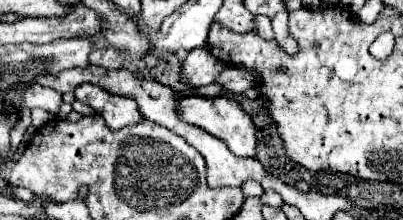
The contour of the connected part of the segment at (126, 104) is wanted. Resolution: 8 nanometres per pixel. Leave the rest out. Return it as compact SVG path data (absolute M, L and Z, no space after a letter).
M84 83L84 85L76 87L74 95L76 95L78 101L90 103L90 107L98 115L102 115L106 125L114 131L122 129L122 127L128 127L128 125L136 125L144 119L142 113L138 111L138 105L132 99L116 97L116 95L96 87L96 85Z

